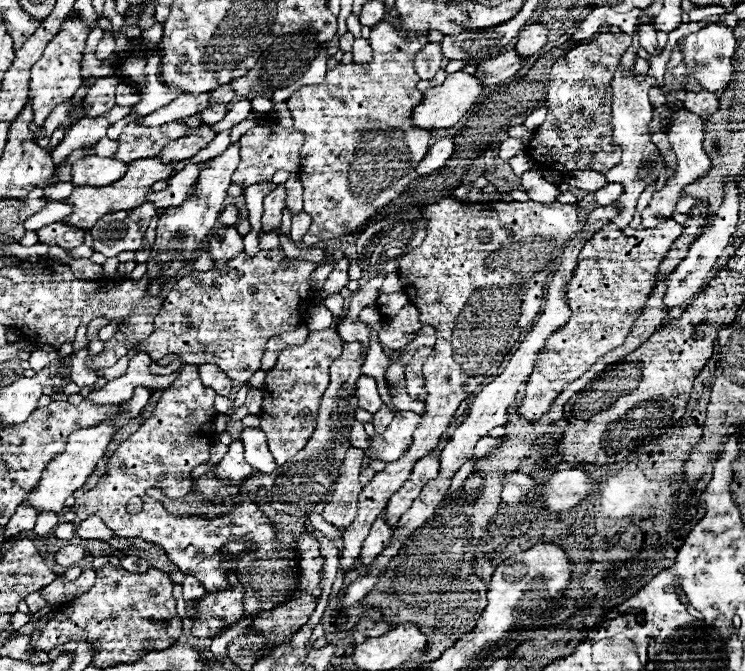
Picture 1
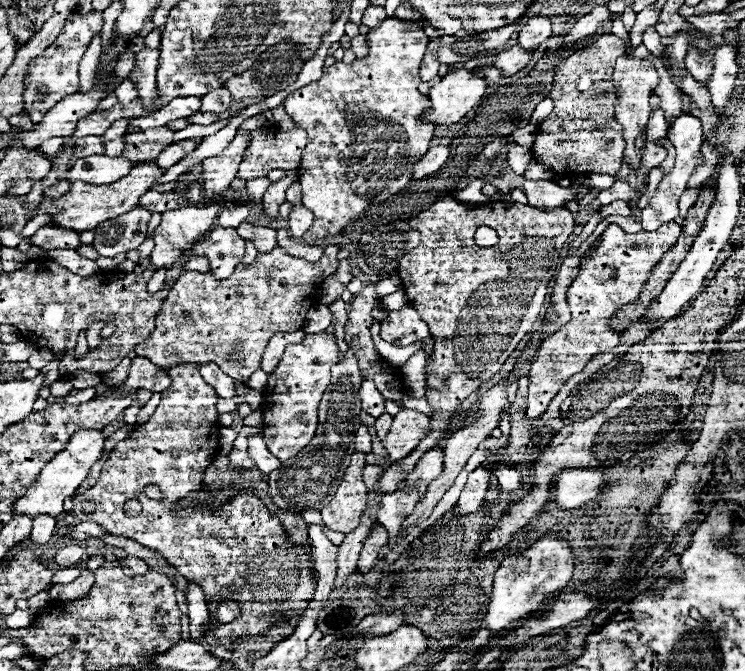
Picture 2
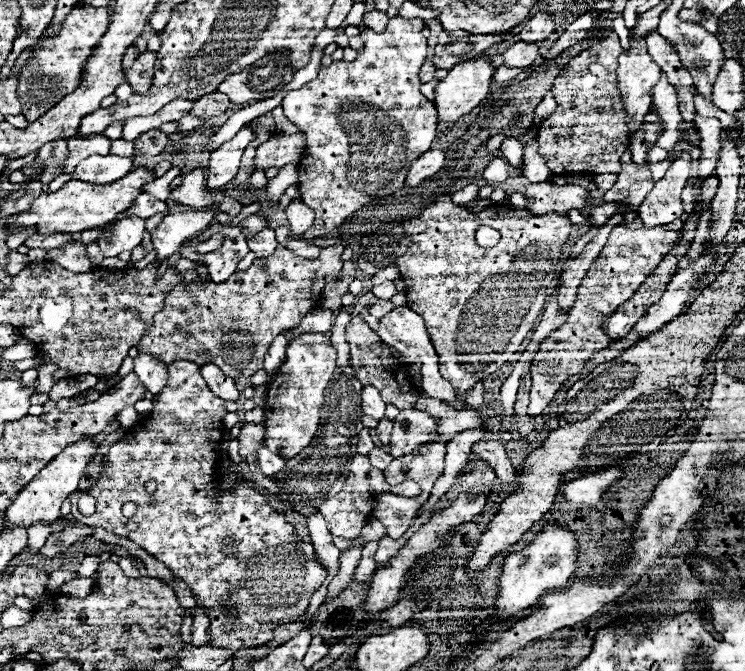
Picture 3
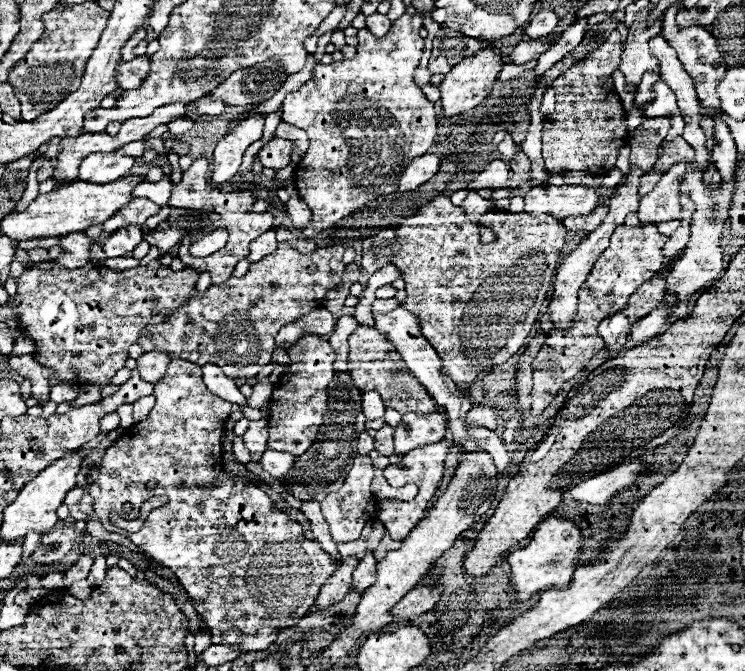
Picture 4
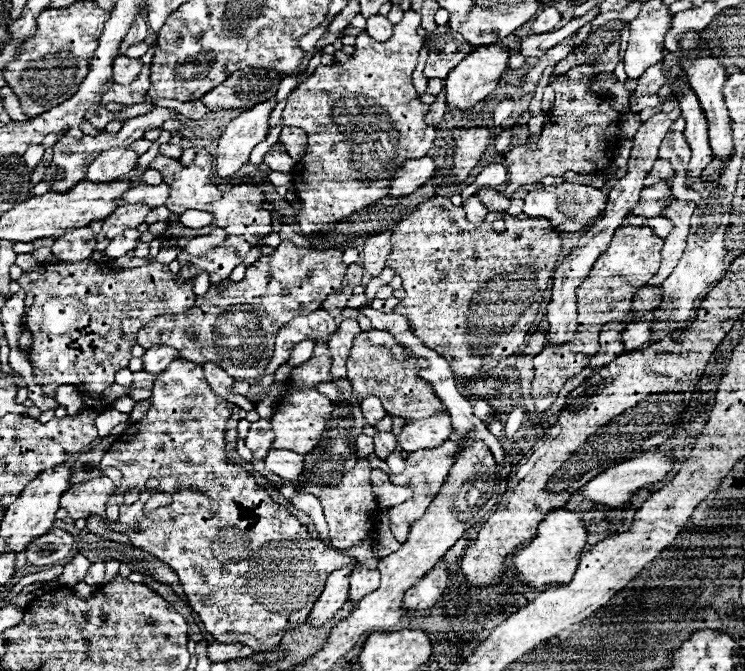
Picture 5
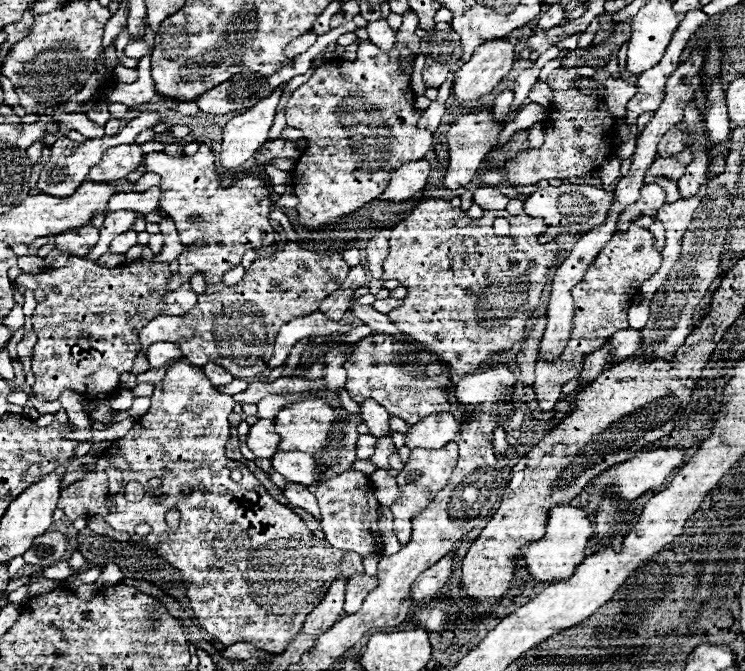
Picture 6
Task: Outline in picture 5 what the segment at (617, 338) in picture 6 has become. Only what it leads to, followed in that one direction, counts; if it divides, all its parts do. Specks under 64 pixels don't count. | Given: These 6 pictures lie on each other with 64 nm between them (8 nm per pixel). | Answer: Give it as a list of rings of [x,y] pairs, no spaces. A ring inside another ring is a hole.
[[[650,322],[640,324],[626,324],[626,328],[620,332],[620,342],[624,344],[624,352],[640,350],[648,338],[650,338]]]

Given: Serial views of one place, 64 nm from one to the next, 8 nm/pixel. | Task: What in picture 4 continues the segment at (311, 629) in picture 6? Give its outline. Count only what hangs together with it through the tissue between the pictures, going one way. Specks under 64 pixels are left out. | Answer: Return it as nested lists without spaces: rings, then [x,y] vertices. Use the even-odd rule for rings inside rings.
[[[354,556],[344,558],[342,566],[324,582],[324,586],[316,598],[314,610],[328,610],[330,606],[338,604],[348,594],[350,582],[352,582],[352,572],[356,570],[358,564],[360,564],[360,560]]]

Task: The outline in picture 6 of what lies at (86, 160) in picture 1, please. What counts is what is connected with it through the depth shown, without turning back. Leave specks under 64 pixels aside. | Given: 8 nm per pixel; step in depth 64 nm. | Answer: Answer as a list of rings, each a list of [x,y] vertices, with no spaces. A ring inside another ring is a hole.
[[[122,144],[104,152],[102,160],[90,168],[90,182],[114,182],[136,170],[142,162],[142,148],[138,144]]]

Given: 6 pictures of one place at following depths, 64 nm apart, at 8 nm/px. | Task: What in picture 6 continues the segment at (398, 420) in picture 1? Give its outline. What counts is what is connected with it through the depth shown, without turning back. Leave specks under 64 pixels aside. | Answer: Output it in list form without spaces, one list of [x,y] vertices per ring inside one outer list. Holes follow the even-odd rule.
[[[450,412],[430,414],[410,428],[406,434],[408,448],[442,448],[454,442],[458,434],[458,422]]]

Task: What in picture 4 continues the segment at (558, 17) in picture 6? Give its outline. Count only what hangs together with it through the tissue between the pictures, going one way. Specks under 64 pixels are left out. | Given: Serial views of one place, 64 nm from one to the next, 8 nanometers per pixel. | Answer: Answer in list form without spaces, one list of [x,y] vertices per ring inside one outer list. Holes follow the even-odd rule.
[[[540,10],[534,20],[526,26],[526,34],[530,38],[544,38],[548,34],[554,34],[558,26],[558,16],[554,14],[554,10]]]

